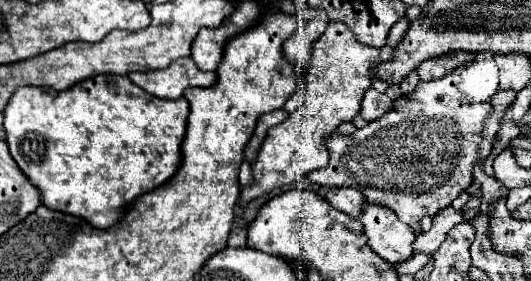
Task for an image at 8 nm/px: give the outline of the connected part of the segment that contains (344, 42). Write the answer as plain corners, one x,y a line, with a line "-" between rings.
329,22
327,32
313,44
311,64
307,70
307,88
303,104
289,114
289,118
269,128
267,138
261,144
259,156
253,162
253,188
241,192
239,204
247,204
253,198
271,192
283,184
291,184
301,176
325,168
329,164
329,152
325,138
337,130
341,122
353,120
361,110
361,100
371,88
375,68
381,64
379,48
357,42
355,34
343,22

